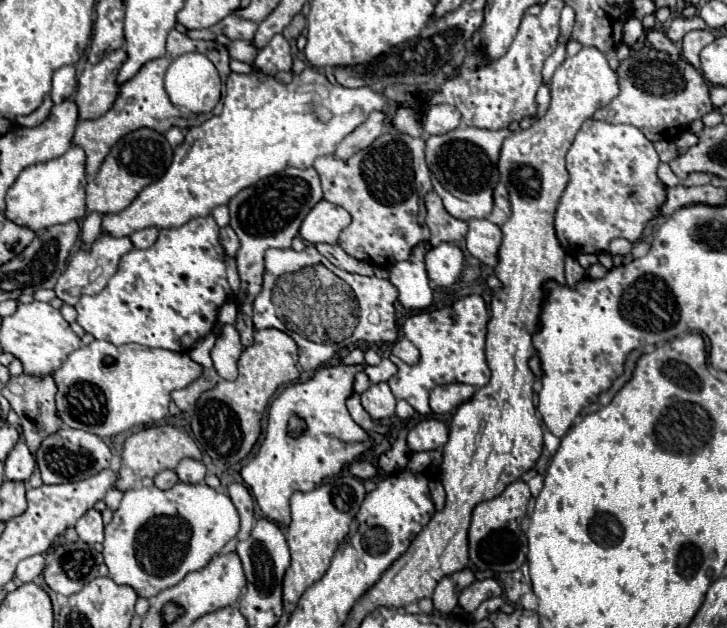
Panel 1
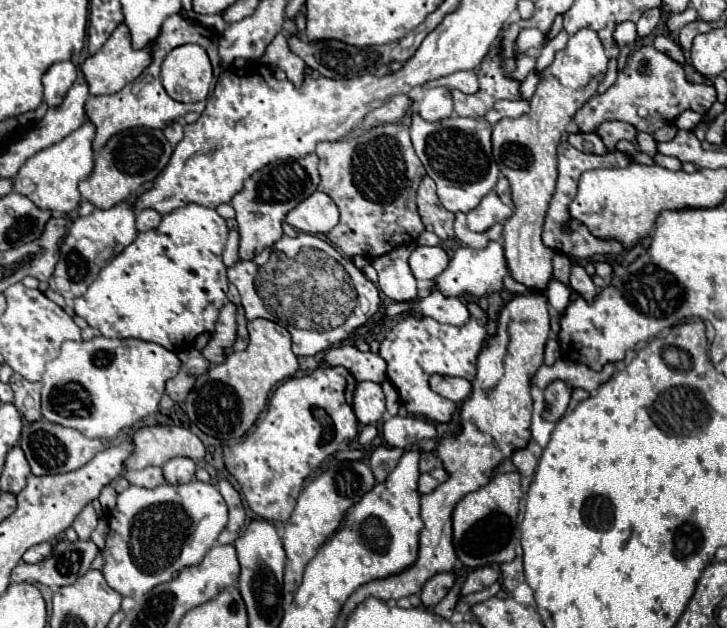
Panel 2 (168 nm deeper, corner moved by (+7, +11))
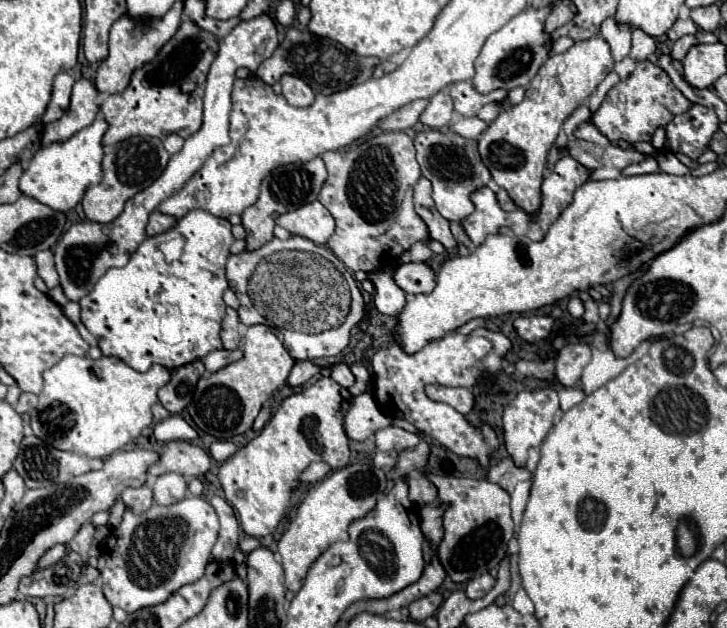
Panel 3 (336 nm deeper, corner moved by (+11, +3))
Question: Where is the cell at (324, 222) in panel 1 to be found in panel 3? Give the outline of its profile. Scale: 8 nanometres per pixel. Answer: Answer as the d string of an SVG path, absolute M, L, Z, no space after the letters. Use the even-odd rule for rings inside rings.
M313 201L295 211L279 215L277 225L287 229L291 235L311 239L313 243L319 243L319 245L325 245L335 231L333 215L319 201Z

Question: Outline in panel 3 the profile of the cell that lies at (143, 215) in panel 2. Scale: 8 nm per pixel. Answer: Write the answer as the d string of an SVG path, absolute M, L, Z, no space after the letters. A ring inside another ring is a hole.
M153 211L151 215L149 215L149 223L147 223L147 235L151 237L151 235L157 235L157 233L163 233L163 231L167 231L171 225L173 225L173 217L169 217L169 215L163 215L163 213L159 213L159 211Z

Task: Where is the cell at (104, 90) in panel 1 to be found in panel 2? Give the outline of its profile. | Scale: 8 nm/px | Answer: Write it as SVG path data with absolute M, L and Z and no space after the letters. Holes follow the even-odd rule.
M121 23L111 37L107 39L107 43L101 47L101 51L97 51L95 55L91 55L83 65L83 73L85 73L85 81L89 83L89 91L91 95L105 95L105 93L117 93L121 91L129 81L137 79L149 65L151 65L151 49L153 49L153 41L147 43L143 49L133 49L131 47L131 35L125 23Z

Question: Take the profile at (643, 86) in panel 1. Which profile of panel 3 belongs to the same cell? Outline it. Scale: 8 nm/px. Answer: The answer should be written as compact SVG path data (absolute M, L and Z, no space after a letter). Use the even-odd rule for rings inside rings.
M639 61L635 71L621 79L615 87L609 89L607 97L603 99L601 107L591 115L591 123L605 135L609 141L651 141L655 129L665 127L677 113L685 113L685 109L691 109L693 103L687 97L681 97L677 93L677 87L669 79L669 75L651 61Z

